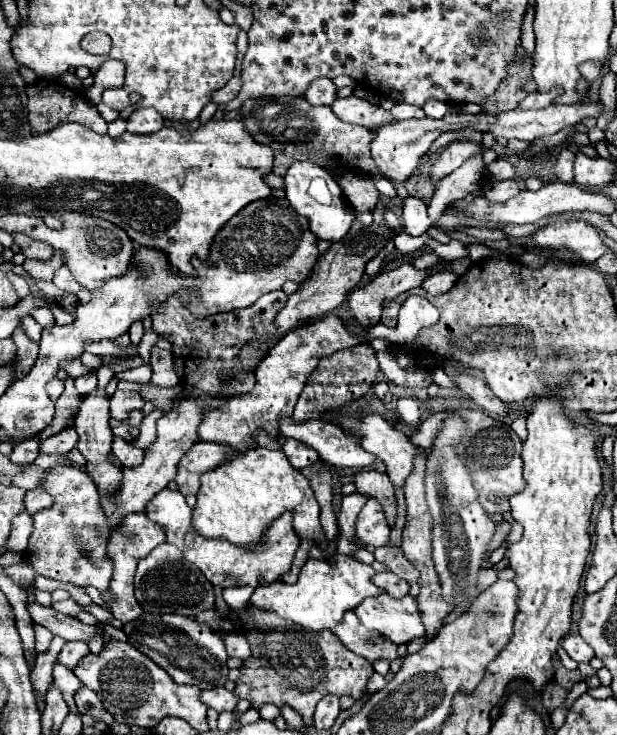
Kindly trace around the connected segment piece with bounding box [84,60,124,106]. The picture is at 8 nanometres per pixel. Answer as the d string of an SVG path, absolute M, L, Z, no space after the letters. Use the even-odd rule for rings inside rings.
M106 60L94 74L94 86L88 88L84 96L88 98L88 102L92 102L92 106L96 106L100 104L102 92L106 88L116 88L122 84L124 84L124 64L118 60Z

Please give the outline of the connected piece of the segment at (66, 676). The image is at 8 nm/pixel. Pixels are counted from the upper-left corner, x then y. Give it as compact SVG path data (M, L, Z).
M54 662L54 684L56 684L56 686L58 686L58 690L62 692L62 696L64 696L64 700L66 700L70 712L74 714L80 714L80 713L75 713L75 705L71 705L74 703L74 692L76 692L78 688L82 688L82 684L80 684L80 680L78 680L78 678L74 676L74 672L72 672L72 670L64 670L64 666L60 666L60 662Z

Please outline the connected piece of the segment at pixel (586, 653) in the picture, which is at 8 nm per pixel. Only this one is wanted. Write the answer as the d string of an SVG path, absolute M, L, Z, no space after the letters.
M568 634L562 642L562 648L576 662L590 662L594 658L594 650L582 640L580 634Z

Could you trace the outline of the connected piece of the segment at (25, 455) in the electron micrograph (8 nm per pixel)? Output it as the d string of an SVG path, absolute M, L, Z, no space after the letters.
M24 440L24 442L14 446L14 452L10 454L10 460L16 462L18 466L26 466L26 464L34 462L36 456L38 456L38 442L36 440Z

